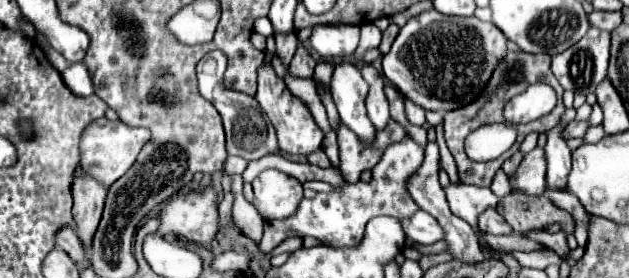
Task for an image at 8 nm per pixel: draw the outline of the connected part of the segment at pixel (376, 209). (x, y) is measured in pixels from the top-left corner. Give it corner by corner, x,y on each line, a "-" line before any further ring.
405,137
389,145
381,157
381,161
372,169
369,183
345,183
335,187
331,193
317,193
313,199
301,199
297,213
287,217
285,221
265,221
265,233
259,241
259,249
263,253
271,253
281,241
287,237
315,237
321,245
343,249
343,247
357,247
365,233
365,225
371,217
377,215
391,215
397,219
411,217
417,211
415,201
409,197
405,187
407,177
421,165
423,161
423,147
413,141
413,137

